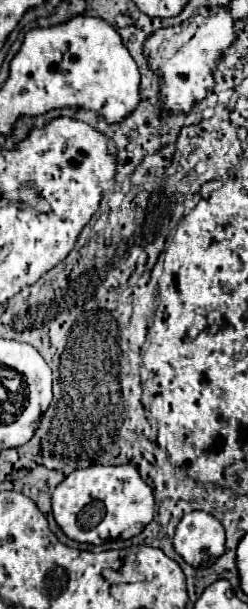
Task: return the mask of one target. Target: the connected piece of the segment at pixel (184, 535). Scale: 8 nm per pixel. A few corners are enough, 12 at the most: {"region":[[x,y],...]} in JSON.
{"region":[[193,510],[173,536],[193,568],[225,554],[223,524]]}

